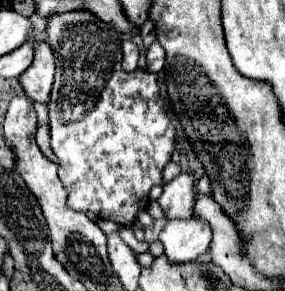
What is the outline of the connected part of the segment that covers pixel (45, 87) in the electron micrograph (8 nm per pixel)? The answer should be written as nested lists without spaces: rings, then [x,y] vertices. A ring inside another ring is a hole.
[[[41,42],[35,48],[35,60],[33,60],[31,68],[27,68],[19,80],[21,80],[25,94],[33,102],[47,104],[49,94],[51,94],[51,86],[53,86],[53,74],[55,74],[53,52],[47,42]]]

